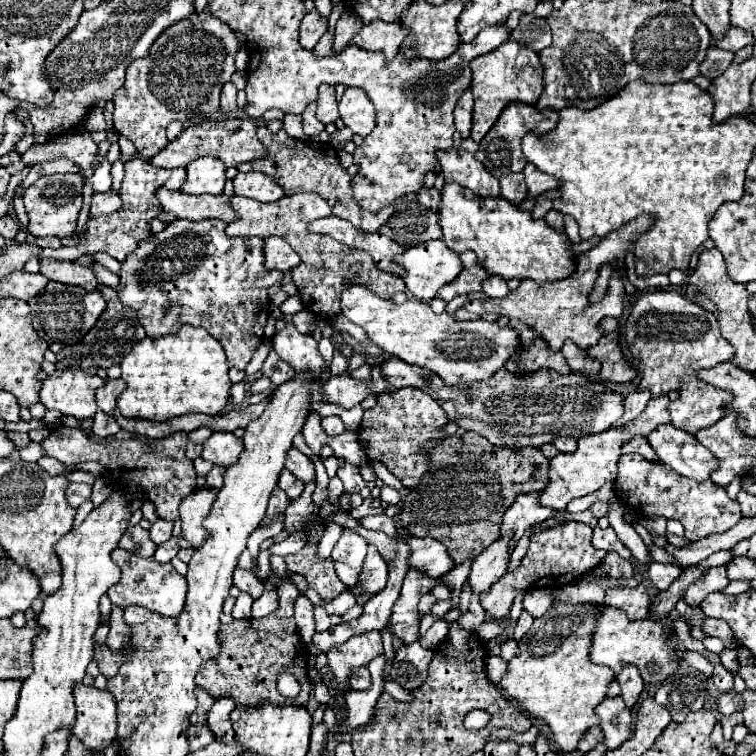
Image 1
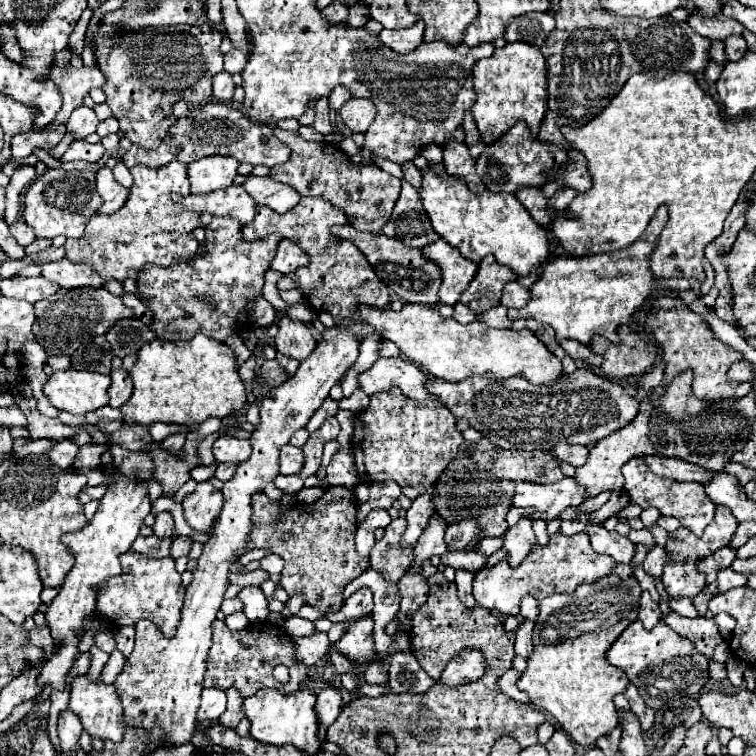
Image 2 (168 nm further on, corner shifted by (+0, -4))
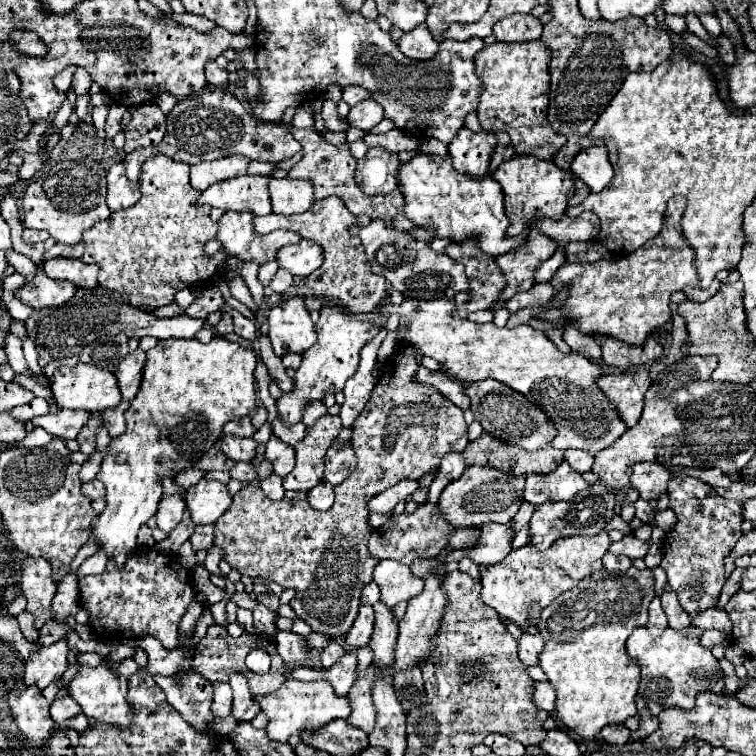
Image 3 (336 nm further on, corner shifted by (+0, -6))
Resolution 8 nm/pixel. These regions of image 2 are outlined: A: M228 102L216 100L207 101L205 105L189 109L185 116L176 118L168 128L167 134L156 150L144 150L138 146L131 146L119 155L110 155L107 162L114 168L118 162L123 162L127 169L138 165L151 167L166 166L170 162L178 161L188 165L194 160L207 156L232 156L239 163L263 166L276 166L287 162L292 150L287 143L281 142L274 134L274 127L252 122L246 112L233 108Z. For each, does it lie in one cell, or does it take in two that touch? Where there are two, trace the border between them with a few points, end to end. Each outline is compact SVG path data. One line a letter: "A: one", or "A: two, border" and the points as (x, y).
A: one

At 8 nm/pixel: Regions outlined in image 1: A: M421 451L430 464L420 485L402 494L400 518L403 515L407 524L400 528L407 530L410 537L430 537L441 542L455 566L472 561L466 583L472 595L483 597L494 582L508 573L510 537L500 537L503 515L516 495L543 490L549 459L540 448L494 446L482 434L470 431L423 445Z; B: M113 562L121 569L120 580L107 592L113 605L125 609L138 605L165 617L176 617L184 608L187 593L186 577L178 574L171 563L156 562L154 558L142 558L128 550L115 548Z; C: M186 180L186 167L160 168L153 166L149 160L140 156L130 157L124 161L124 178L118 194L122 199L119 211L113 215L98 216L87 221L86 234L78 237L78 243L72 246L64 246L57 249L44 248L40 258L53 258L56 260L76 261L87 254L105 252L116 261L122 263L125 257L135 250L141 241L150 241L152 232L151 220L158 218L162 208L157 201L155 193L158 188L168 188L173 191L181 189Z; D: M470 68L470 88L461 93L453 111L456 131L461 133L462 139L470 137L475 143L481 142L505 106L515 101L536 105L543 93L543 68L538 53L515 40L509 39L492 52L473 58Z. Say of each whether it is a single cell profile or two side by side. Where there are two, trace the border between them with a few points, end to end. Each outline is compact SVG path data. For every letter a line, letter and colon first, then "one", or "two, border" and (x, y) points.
A: two, border (500, 537), (485, 547), (473, 561)
B: one
C: one
D: two, border (470, 88), (473, 98), (470, 136)

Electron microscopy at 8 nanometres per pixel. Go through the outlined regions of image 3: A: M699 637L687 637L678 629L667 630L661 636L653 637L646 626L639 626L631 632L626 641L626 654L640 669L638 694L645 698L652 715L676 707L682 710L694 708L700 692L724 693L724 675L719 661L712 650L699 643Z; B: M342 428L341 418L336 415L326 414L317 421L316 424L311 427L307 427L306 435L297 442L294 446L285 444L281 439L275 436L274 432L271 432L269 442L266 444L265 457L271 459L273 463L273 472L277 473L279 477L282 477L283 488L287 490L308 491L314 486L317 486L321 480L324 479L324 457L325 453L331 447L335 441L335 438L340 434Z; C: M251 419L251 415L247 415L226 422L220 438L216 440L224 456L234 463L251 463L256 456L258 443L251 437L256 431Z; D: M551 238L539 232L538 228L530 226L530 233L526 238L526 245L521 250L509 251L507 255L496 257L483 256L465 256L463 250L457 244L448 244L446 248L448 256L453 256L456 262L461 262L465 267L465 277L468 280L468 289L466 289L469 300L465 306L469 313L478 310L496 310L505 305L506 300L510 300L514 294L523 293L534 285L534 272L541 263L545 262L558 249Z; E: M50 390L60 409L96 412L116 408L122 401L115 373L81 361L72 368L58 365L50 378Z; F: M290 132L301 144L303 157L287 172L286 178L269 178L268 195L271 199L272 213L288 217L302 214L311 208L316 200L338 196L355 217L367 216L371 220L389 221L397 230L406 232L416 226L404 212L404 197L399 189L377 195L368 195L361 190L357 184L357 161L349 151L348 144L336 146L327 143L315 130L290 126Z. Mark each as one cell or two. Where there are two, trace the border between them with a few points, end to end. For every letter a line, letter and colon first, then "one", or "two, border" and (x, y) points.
A: one
B: two, border (295, 447), (294, 468), (282, 478)
C: two, border (250, 437), (230, 434), (226, 435), (220, 441), (220, 444)
D: two, border (495, 257), (494, 261), (504, 282), (491, 304), (492, 308)
E: one
F: two, border (286, 178), (305, 179), (311, 185), (312, 194), (316, 199)

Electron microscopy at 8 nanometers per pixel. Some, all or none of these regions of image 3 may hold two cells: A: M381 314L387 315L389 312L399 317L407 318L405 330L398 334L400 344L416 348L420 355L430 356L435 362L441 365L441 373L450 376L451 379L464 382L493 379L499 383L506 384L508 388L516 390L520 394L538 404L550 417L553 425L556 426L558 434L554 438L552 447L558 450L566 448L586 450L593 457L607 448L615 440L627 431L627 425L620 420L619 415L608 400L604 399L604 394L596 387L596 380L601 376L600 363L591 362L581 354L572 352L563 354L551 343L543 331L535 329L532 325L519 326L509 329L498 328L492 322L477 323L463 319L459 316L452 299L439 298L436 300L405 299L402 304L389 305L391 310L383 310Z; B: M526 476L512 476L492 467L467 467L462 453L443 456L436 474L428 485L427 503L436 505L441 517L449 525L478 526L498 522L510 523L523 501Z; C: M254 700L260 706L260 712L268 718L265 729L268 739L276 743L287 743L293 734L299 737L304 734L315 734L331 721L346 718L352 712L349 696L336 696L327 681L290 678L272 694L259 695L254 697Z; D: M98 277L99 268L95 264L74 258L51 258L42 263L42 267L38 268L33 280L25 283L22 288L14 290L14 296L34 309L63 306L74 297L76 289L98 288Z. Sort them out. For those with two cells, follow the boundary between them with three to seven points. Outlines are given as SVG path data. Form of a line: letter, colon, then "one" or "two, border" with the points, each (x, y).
A: one
B: two, border (467, 467), (459, 477), (454, 478), (442, 490), (436, 504)
C: one
D: two, border (41, 268), (50, 277), (65, 279), (76, 288)

